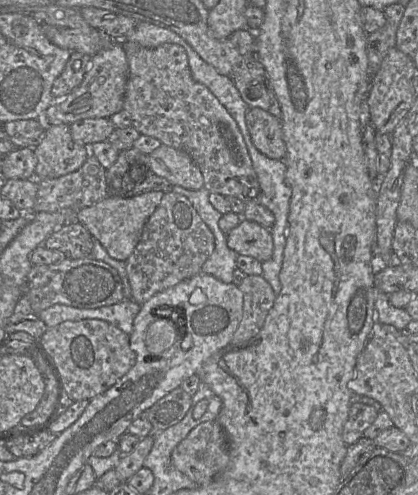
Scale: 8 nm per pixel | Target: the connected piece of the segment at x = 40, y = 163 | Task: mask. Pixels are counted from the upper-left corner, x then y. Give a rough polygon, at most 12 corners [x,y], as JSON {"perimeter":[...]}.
{"perimeter":[[47,125],[35,179],[78,170],[90,155],[70,125]]}

